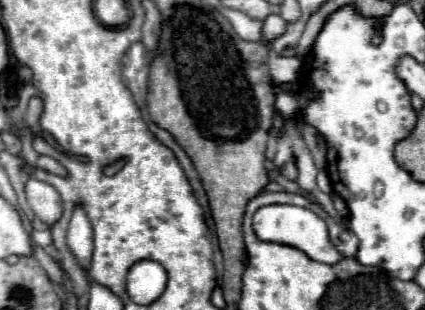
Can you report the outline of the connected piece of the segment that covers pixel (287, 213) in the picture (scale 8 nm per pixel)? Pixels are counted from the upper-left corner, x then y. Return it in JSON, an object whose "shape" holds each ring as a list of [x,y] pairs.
{"shape":[[[288,204],[262,206],[254,214],[254,232],[256,232],[256,236],[262,242],[274,242],[274,244],[284,244],[284,246],[300,248],[310,260],[330,265],[340,261],[340,252],[334,248],[329,239],[326,222],[320,216],[316,216],[314,212],[306,210],[306,208],[288,206]]]}

